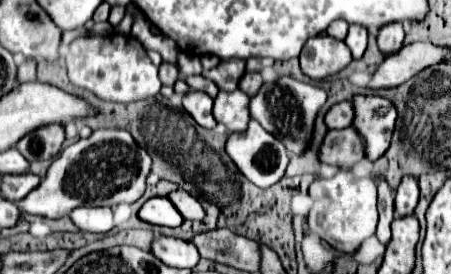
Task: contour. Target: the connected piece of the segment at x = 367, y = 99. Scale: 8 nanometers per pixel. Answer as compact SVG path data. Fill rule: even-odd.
M354 95L352 105L354 105L352 127L358 131L358 135L364 141L366 159L374 161L374 159L382 157L382 153L390 145L394 121L396 121L396 109L394 109L394 105L390 105L388 99L374 97L374 95ZM376 107L388 107L390 111L386 117L376 119L374 117Z

